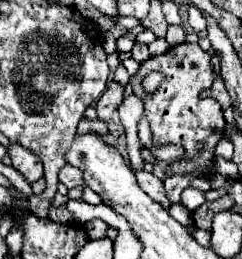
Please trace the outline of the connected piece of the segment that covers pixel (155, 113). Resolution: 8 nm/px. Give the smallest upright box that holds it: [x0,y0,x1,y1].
[130,43,226,175]

